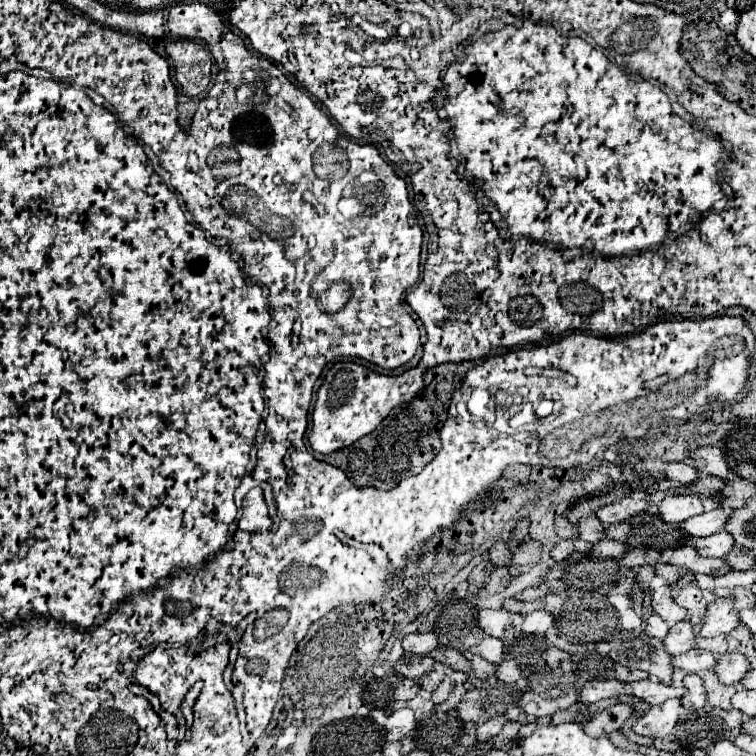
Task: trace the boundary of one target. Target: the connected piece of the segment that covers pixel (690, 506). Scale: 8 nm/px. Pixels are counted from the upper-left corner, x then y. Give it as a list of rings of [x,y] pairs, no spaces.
[[[670,495],[670,497],[664,497],[660,501],[660,505],[658,505],[660,517],[666,523],[682,523],[688,517],[704,513],[704,505],[696,503],[694,499],[696,499],[694,495]]]

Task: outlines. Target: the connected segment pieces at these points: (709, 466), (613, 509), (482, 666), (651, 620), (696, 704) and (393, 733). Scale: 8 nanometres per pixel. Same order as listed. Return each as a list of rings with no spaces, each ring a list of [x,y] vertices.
[[[698,447],[696,451],[690,453],[688,463],[694,469],[698,469],[698,473],[708,473],[708,475],[720,477],[724,481],[736,477],[736,473],[732,469],[728,469],[724,453],[716,447]]]
[[[624,497],[620,501],[612,503],[612,505],[602,507],[594,517],[600,519],[602,523],[620,523],[620,521],[626,521],[626,519],[634,517],[642,509],[648,509],[648,503],[646,501],[638,501],[638,499],[632,499],[632,497]]]
[[[472,657],[472,659],[470,659],[470,667],[472,667],[472,673],[474,673],[478,679],[492,679],[494,673],[496,673],[496,665],[484,661],[482,657]]]
[[[652,613],[652,615],[646,619],[646,631],[648,631],[652,637],[656,637],[656,639],[664,639],[664,637],[668,635],[668,625],[666,625],[656,613]]]
[[[686,675],[682,683],[686,687],[684,697],[680,697],[682,705],[686,709],[702,709],[704,703],[706,703],[706,693],[704,693],[704,687],[702,687],[702,679],[698,675]]]
[[[402,707],[398,711],[394,711],[388,719],[386,719],[386,741],[398,741],[404,735],[408,735],[416,725],[416,715],[412,709]]]

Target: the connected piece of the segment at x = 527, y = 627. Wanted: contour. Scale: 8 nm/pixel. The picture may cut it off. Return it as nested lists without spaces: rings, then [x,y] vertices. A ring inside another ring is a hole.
[[[532,611],[532,613],[524,615],[522,631],[532,633],[532,635],[544,635],[553,625],[554,617],[548,611]]]

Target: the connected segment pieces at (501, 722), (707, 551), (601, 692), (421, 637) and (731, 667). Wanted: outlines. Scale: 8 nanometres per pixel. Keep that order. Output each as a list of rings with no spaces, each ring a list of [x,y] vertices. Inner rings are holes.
[[[494,717],[486,723],[478,723],[476,725],[476,739],[478,741],[490,741],[494,739],[494,735],[498,735],[498,731],[506,725],[506,719],[504,717]]]
[[[726,531],[714,533],[712,537],[704,537],[704,539],[696,539],[694,549],[702,555],[702,557],[726,557],[728,551],[732,549],[734,539],[728,537]]]
[[[590,681],[580,689],[580,703],[594,703],[620,693],[626,693],[626,685],[620,681]]]
[[[410,633],[402,637],[402,647],[408,653],[416,653],[416,655],[428,655],[432,649],[436,649],[438,645],[438,637],[436,633]]]
[[[724,653],[724,655],[718,655],[718,663],[714,667],[714,673],[718,675],[720,683],[736,685],[740,681],[740,677],[746,675],[748,669],[750,669],[750,663],[744,655]]]

